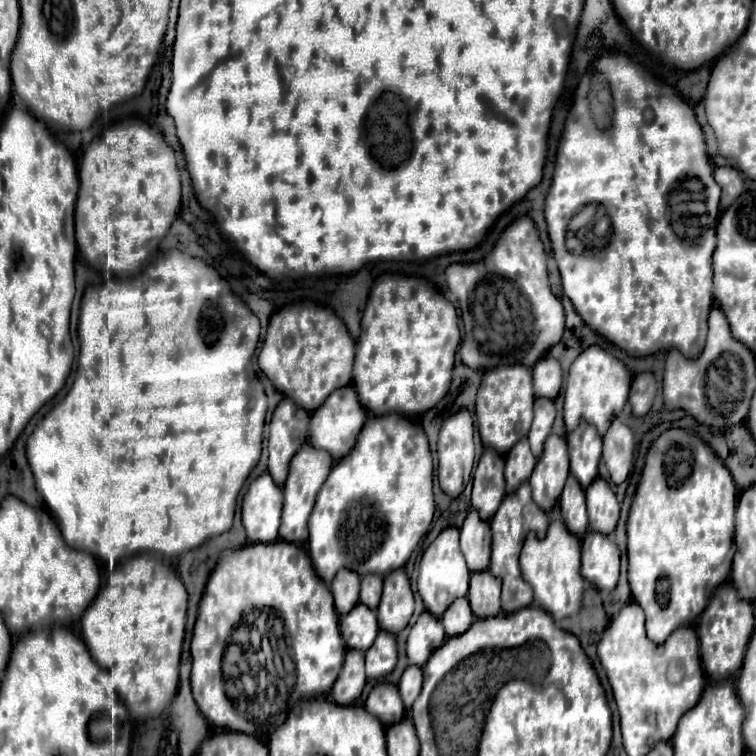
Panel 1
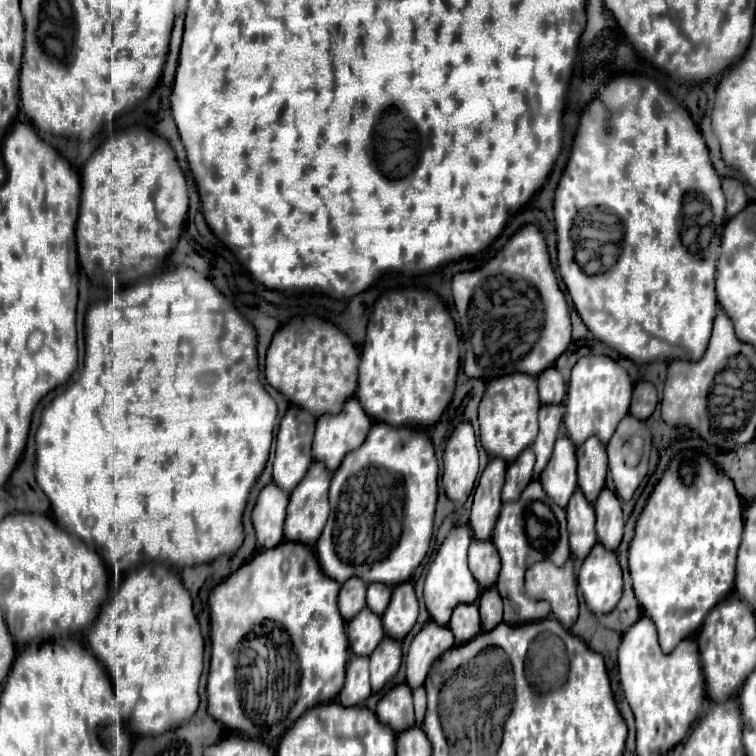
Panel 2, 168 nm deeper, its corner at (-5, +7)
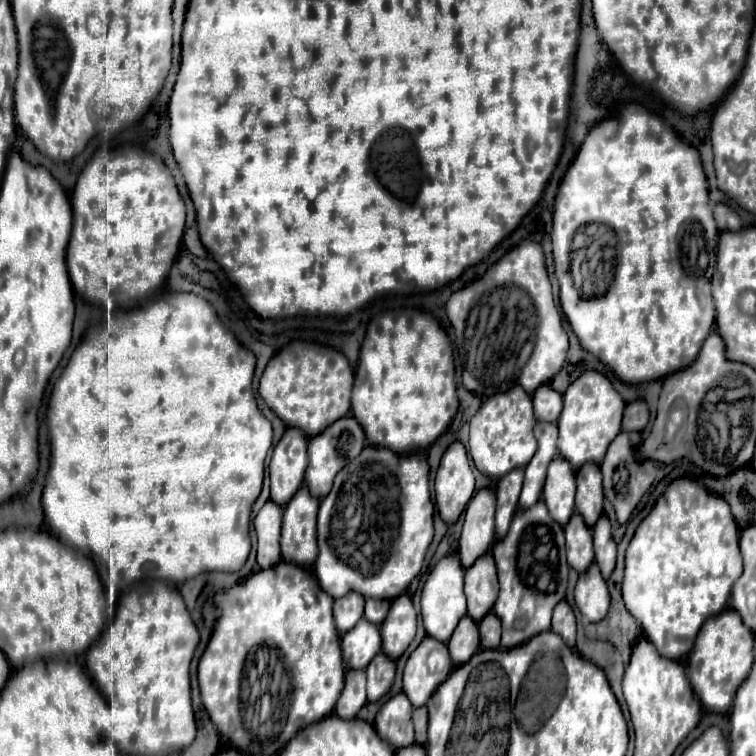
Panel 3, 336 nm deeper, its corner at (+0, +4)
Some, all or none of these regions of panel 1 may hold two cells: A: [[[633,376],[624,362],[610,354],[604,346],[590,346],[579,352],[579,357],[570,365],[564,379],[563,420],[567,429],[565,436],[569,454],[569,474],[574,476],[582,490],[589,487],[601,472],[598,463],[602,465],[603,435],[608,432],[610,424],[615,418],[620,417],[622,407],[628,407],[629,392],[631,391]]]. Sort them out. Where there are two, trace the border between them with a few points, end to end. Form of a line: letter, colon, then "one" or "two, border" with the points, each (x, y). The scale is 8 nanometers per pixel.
A: two, border (567, 433), (575, 429), (583, 421), (590, 424), (602, 436)

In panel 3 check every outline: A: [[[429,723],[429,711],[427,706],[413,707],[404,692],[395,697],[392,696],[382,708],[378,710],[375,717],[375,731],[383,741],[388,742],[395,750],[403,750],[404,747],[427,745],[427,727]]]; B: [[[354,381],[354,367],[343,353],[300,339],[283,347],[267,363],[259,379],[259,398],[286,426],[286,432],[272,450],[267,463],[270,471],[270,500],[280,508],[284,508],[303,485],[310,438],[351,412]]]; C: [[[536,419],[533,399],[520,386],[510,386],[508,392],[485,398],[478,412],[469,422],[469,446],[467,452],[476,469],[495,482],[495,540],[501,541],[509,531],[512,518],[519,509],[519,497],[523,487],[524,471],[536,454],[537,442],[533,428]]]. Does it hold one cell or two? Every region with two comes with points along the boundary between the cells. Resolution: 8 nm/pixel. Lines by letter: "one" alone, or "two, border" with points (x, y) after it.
A: two, border (414, 707), (411, 720), (414, 727), (415, 743)
B: two, border (286, 428), (289, 426), (295, 427), (308, 440)
C: two, border (522, 470), (519, 467), (514, 468), (494, 481)

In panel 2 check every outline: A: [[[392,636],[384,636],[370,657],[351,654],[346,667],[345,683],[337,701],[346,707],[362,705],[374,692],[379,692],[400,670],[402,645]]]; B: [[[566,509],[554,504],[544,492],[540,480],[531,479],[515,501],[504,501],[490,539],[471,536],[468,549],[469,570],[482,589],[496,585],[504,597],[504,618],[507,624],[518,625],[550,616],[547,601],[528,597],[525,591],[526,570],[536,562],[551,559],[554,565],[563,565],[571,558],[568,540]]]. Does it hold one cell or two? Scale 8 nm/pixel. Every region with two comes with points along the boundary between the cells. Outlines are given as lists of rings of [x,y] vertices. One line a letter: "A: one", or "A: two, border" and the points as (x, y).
A: two, border (370, 657), (369, 684), (372, 692)
B: two, border (489, 539), (496, 549), (500, 563), (496, 584)

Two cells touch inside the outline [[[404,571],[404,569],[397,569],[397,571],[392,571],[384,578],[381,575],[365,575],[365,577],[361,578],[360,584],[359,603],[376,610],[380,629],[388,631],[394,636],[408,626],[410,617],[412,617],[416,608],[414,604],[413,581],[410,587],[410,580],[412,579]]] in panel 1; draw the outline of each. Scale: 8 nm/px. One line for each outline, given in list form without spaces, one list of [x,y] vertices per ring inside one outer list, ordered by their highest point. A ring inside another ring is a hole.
[[[397,569],[383,578],[383,592],[376,614],[382,631],[396,636],[408,626],[415,611],[413,581],[404,569]]]
[[[369,574],[361,578],[359,603],[377,610],[383,592],[383,578],[381,575]]]

